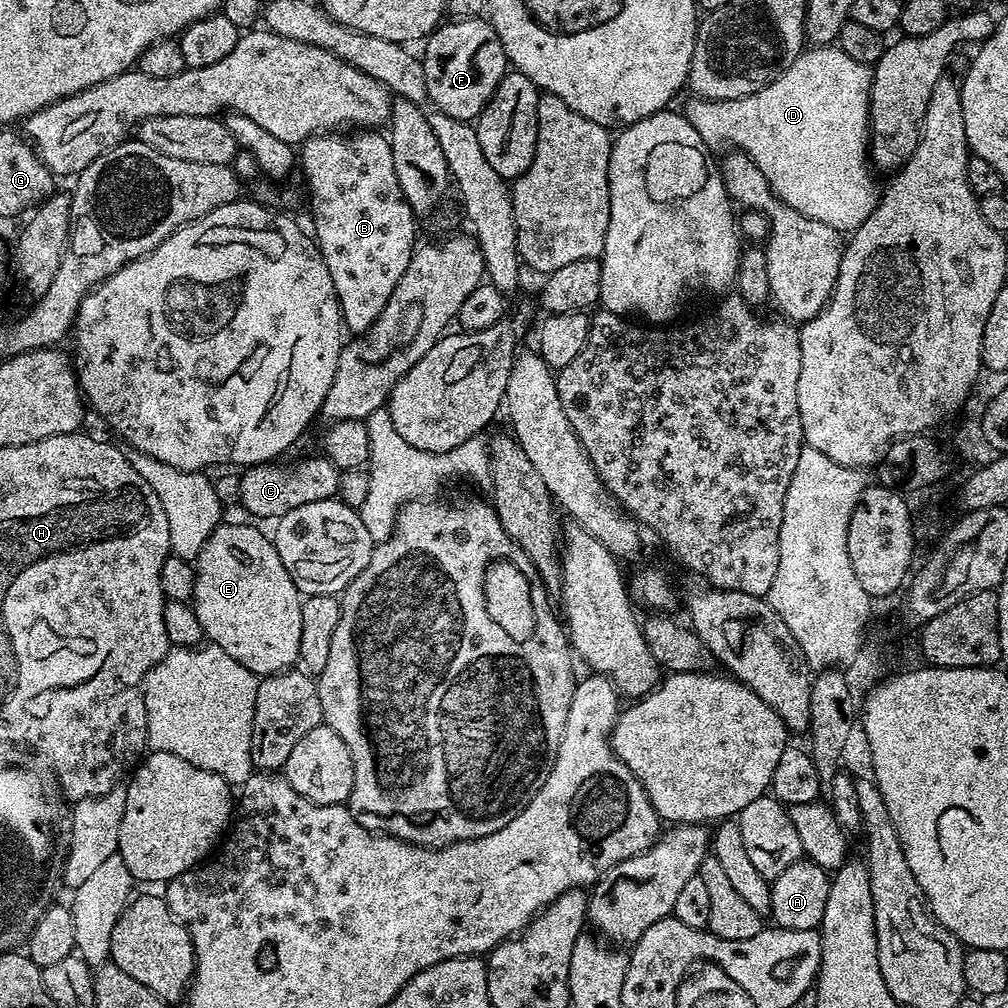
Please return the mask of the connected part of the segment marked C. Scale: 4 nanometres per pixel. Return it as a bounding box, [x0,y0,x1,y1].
[240,455,341,521]

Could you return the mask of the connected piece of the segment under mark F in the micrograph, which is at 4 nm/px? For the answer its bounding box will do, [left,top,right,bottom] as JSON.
[422,16,510,121]

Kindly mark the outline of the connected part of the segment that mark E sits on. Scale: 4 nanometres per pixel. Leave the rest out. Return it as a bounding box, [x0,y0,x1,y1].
[190,522,302,678]

